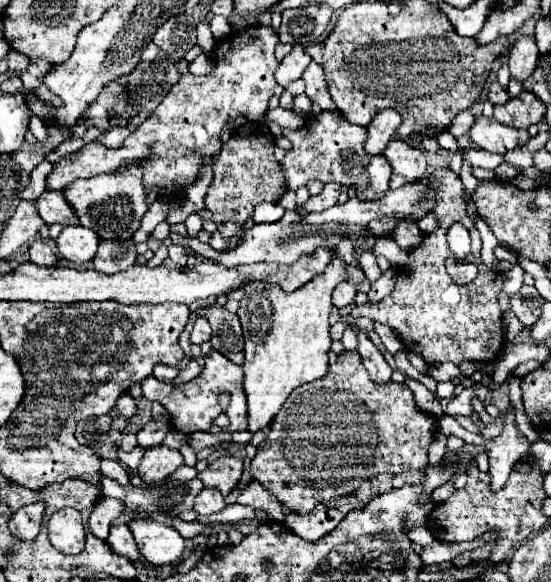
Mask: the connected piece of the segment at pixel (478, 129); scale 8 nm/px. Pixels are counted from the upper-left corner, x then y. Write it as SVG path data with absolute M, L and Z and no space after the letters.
M477 116L475 124L469 130L471 140L493 154L505 154L509 150L515 150L519 146L525 146L529 142L529 132L523 128L511 128L499 124L495 118Z

